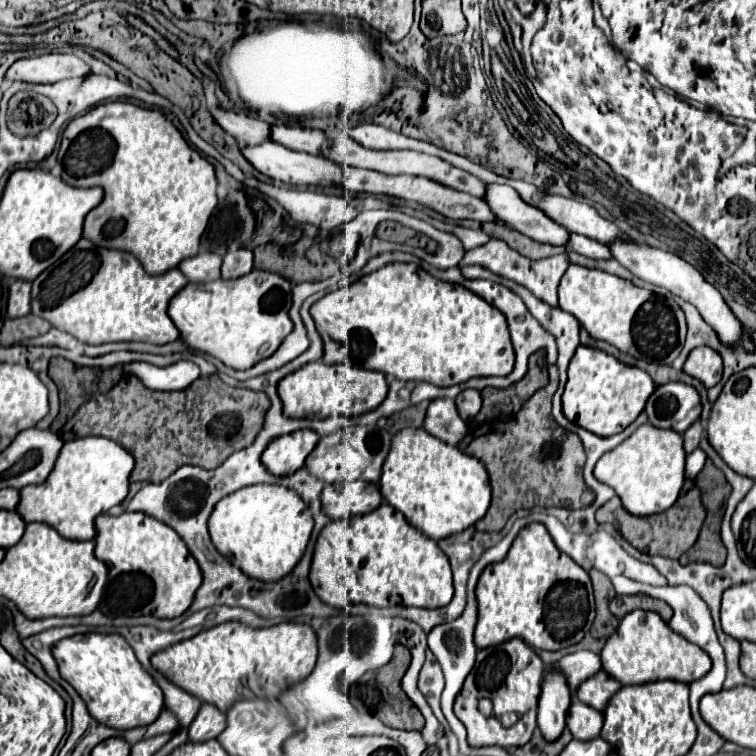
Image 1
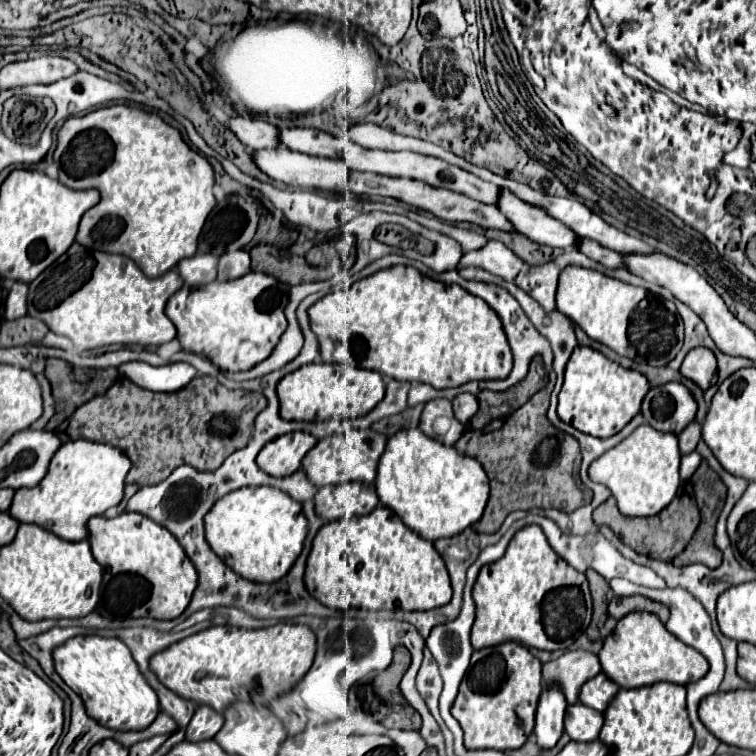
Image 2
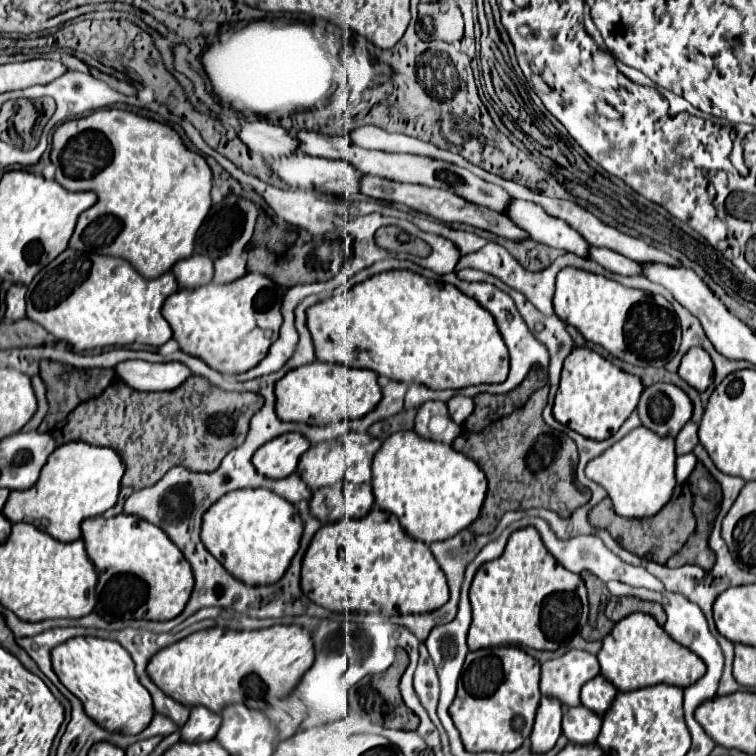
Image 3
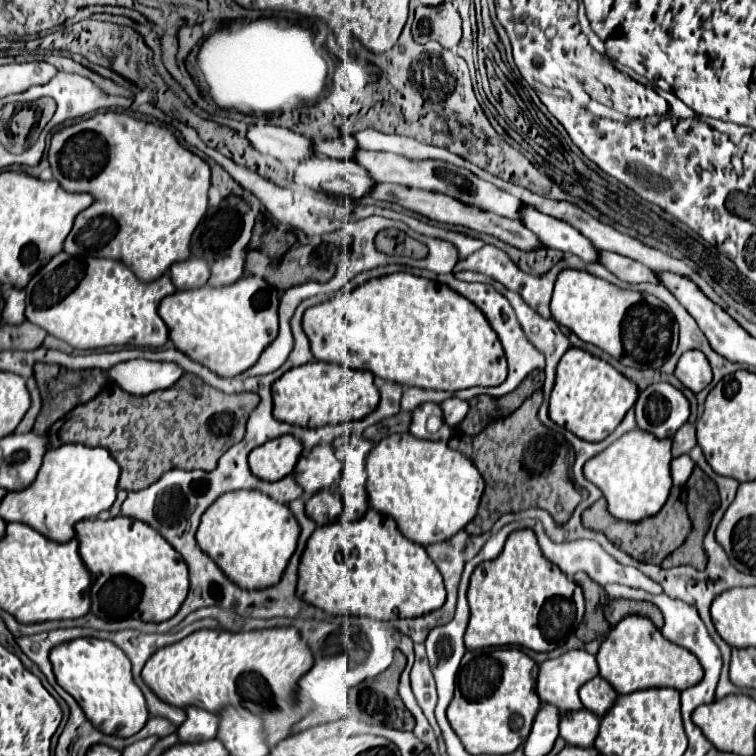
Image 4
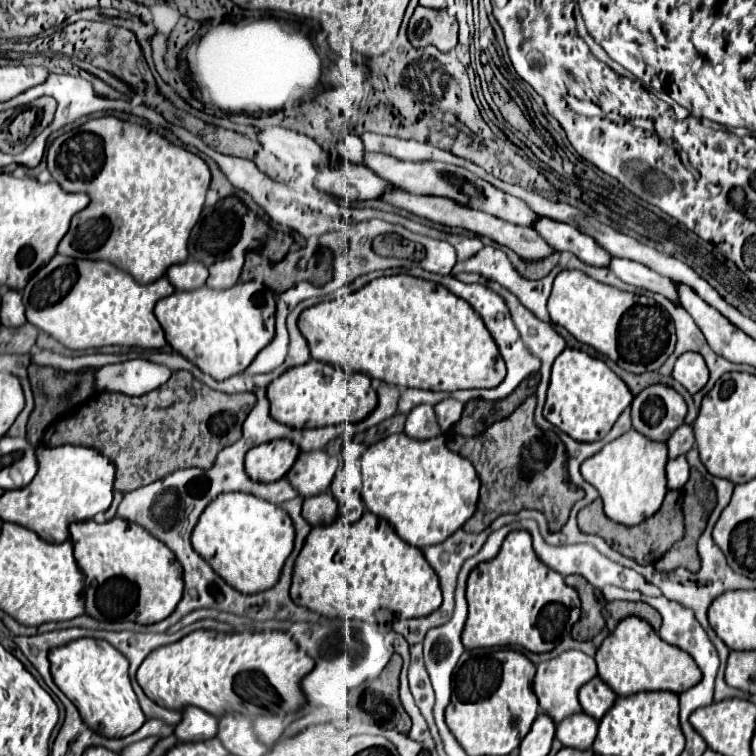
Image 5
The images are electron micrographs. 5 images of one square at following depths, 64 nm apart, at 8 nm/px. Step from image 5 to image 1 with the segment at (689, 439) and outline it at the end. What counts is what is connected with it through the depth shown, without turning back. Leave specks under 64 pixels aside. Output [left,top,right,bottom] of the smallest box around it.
[682,422,702,454]

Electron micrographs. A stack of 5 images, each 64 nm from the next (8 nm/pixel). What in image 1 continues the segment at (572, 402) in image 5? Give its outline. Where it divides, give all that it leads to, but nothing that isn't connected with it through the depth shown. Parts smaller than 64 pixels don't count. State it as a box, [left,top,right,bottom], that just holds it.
[562,346,656,436]

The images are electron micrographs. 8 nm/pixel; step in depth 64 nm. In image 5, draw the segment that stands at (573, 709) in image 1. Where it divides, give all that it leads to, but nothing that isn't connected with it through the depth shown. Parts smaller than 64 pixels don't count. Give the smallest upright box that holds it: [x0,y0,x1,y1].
[556,712,598,750]

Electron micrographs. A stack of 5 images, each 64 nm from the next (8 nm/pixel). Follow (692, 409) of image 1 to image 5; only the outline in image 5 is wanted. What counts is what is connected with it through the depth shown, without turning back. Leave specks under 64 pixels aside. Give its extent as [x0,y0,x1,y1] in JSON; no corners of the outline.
[632,384,688,442]

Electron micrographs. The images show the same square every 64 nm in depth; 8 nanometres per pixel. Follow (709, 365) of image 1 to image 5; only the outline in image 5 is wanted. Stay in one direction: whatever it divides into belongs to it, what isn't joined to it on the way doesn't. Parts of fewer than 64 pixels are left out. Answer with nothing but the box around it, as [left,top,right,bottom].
[672,352,710,394]

